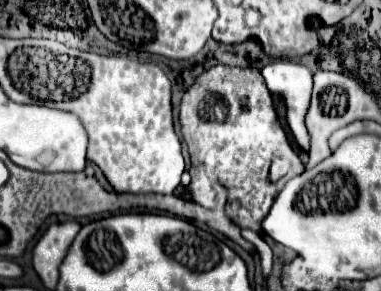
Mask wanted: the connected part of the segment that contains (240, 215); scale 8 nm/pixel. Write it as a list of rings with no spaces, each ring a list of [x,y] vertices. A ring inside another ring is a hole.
[[[223,64],[205,70],[183,94],[179,124],[191,156],[189,190],[193,201],[213,210],[216,198],[221,198],[221,214],[239,228],[251,228],[261,234],[261,218],[269,214],[285,182],[303,172],[303,164],[287,140],[261,72]],[[275,156],[287,156],[291,170],[283,180],[271,184],[269,166]]]

